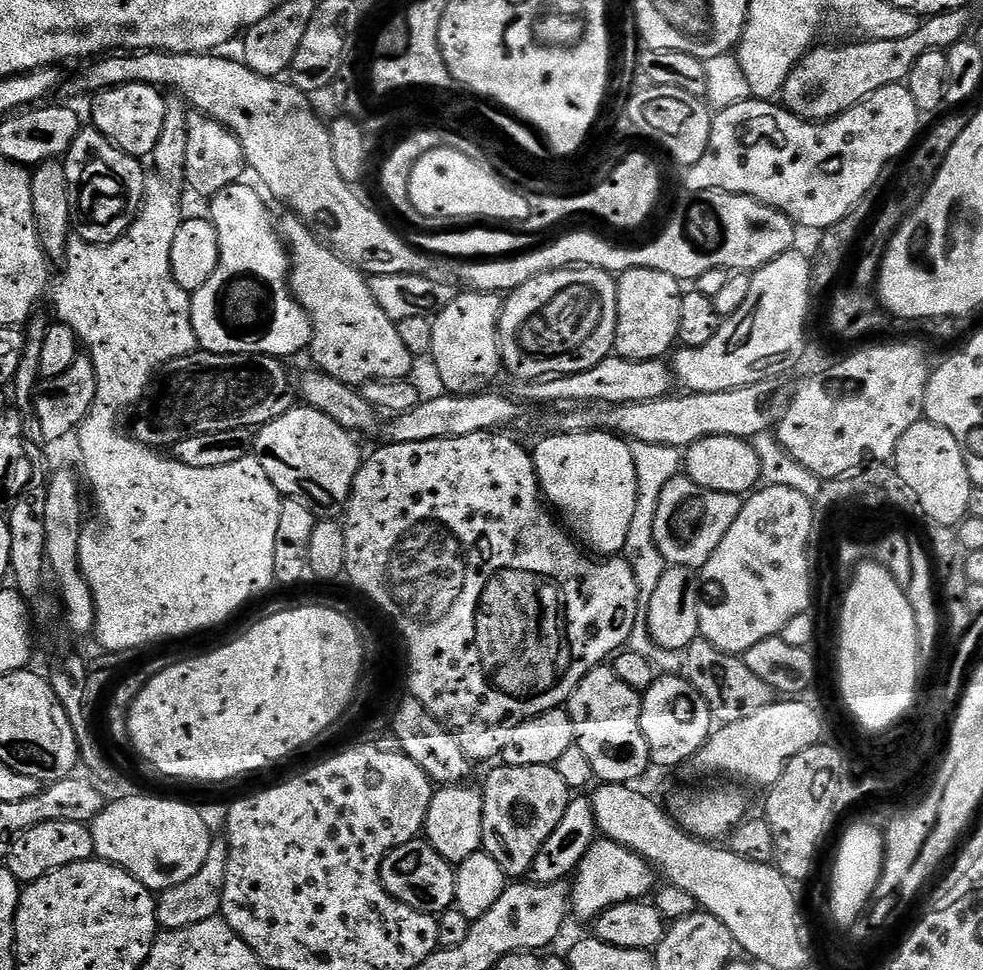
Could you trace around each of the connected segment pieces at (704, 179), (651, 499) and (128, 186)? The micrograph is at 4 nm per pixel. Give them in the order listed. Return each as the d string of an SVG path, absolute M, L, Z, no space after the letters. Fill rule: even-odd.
M907 83L882 86L882 90L874 90L874 94L850 110L823 122L798 118L771 100L749 98L729 108L721 108L713 115L706 154L702 154L698 162L687 165L685 193L718 191L749 196L786 213L801 229L827 230L846 218L855 204L873 191L882 170L893 163L891 160L898 159L900 155L903 157L917 143L921 135L920 119L922 113Z
M631 441L628 445L630 458L634 458L634 474L638 482L638 502L634 502L634 518L630 521L630 531L626 533L626 546L622 556L634 570L641 597L654 594L659 580L662 579L666 562L654 542L654 514L658 514L658 498L662 498L662 489L670 478L681 475L681 449L671 448L654 442Z
M85 127L76 137L66 155L63 157L66 170L66 182L70 182L70 206L72 207L72 226L75 235L91 244L109 244L130 227L144 203L144 186L146 175L139 159L111 144L105 136L94 127Z

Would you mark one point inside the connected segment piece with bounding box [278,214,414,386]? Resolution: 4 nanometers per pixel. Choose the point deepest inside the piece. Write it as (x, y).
(352, 340)

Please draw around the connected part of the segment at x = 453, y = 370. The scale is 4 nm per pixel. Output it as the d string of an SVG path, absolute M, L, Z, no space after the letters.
M461 291L446 306L446 310L431 317L434 326L434 346L430 361L445 393L470 396L483 392L496 375L501 375L500 315L504 300L498 292Z

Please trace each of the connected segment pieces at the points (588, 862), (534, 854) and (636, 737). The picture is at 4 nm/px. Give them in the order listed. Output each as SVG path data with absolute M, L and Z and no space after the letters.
M597 838L590 850L586 850L571 881L571 915L580 920L595 921L596 917L610 910L610 906L618 906L627 900L644 900L647 892L651 893L657 887L656 880L658 881L658 876L652 865L636 852L613 840Z
M501 763L500 768L496 768L482 783L482 791L484 794L484 813L482 814L482 838L484 839L483 851L490 854L490 858L494 858L494 862L498 862L498 866L502 866L502 870L509 878L524 878L531 873L534 858L538 858L538 850L542 850L542 842L546 842L546 838L550 838L550 834L554 834L554 830L558 826L558 822L562 822L562 814L566 814L566 806L570 799L570 790L566 786L566 782L562 782L562 778L558 775L558 770L550 764L542 766L510 766Z
M601 666L595 668L593 672L588 672L586 678L572 692L569 698L566 711L574 722L574 734L576 744L582 746L590 766L594 766L596 780L606 784L632 784L650 768L650 750L646 746L646 734L642 734L642 722L640 721L640 701L641 693L636 692L611 666Z

